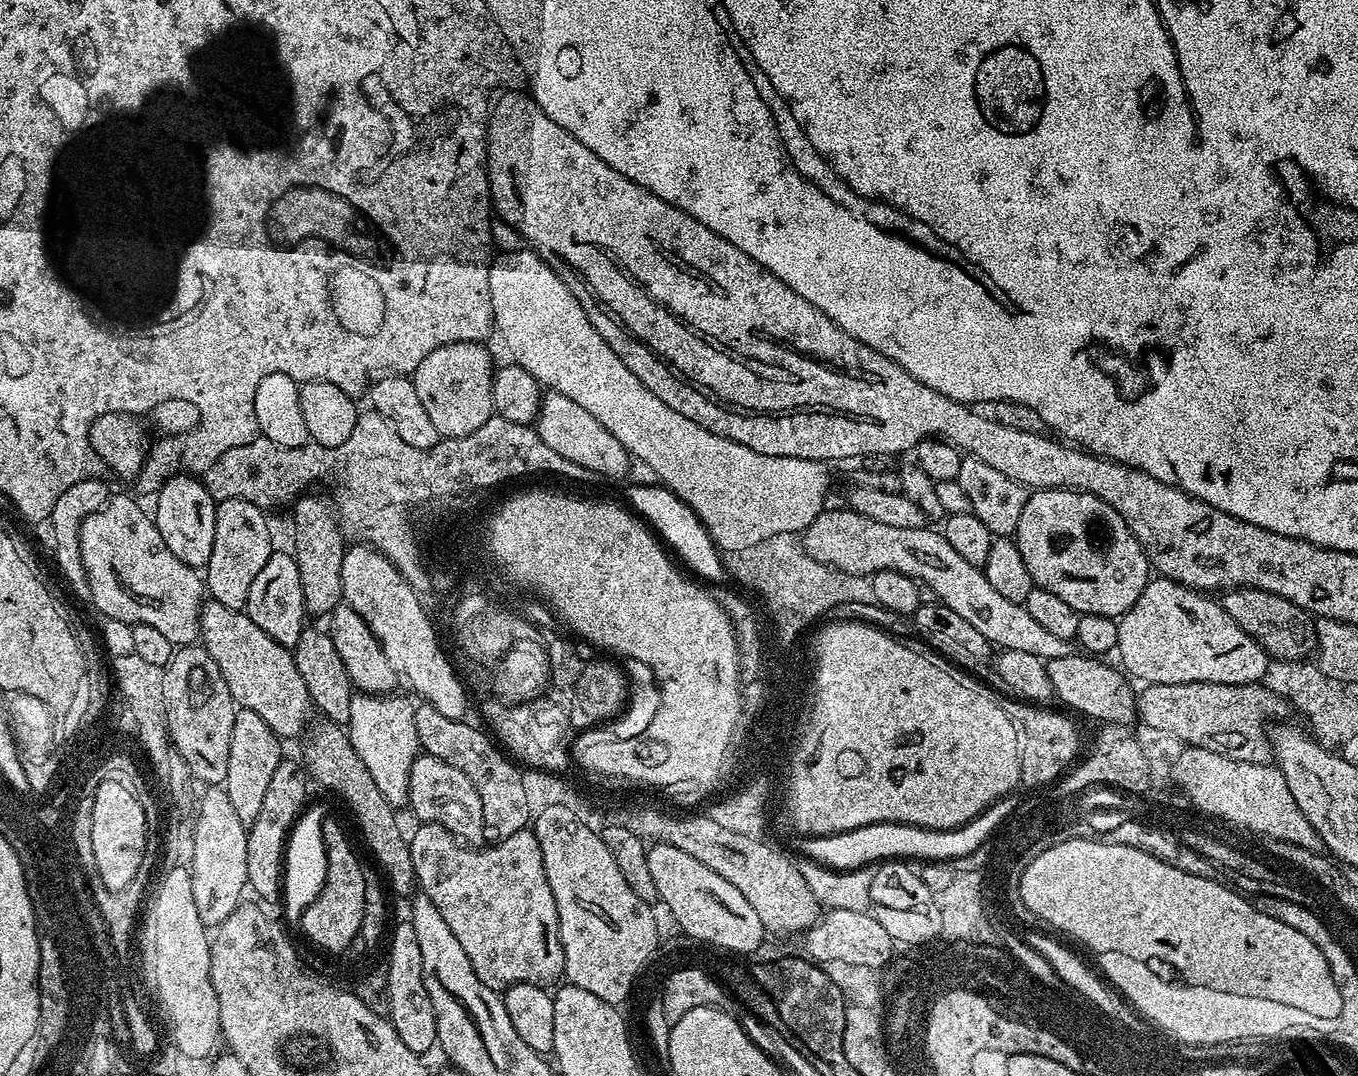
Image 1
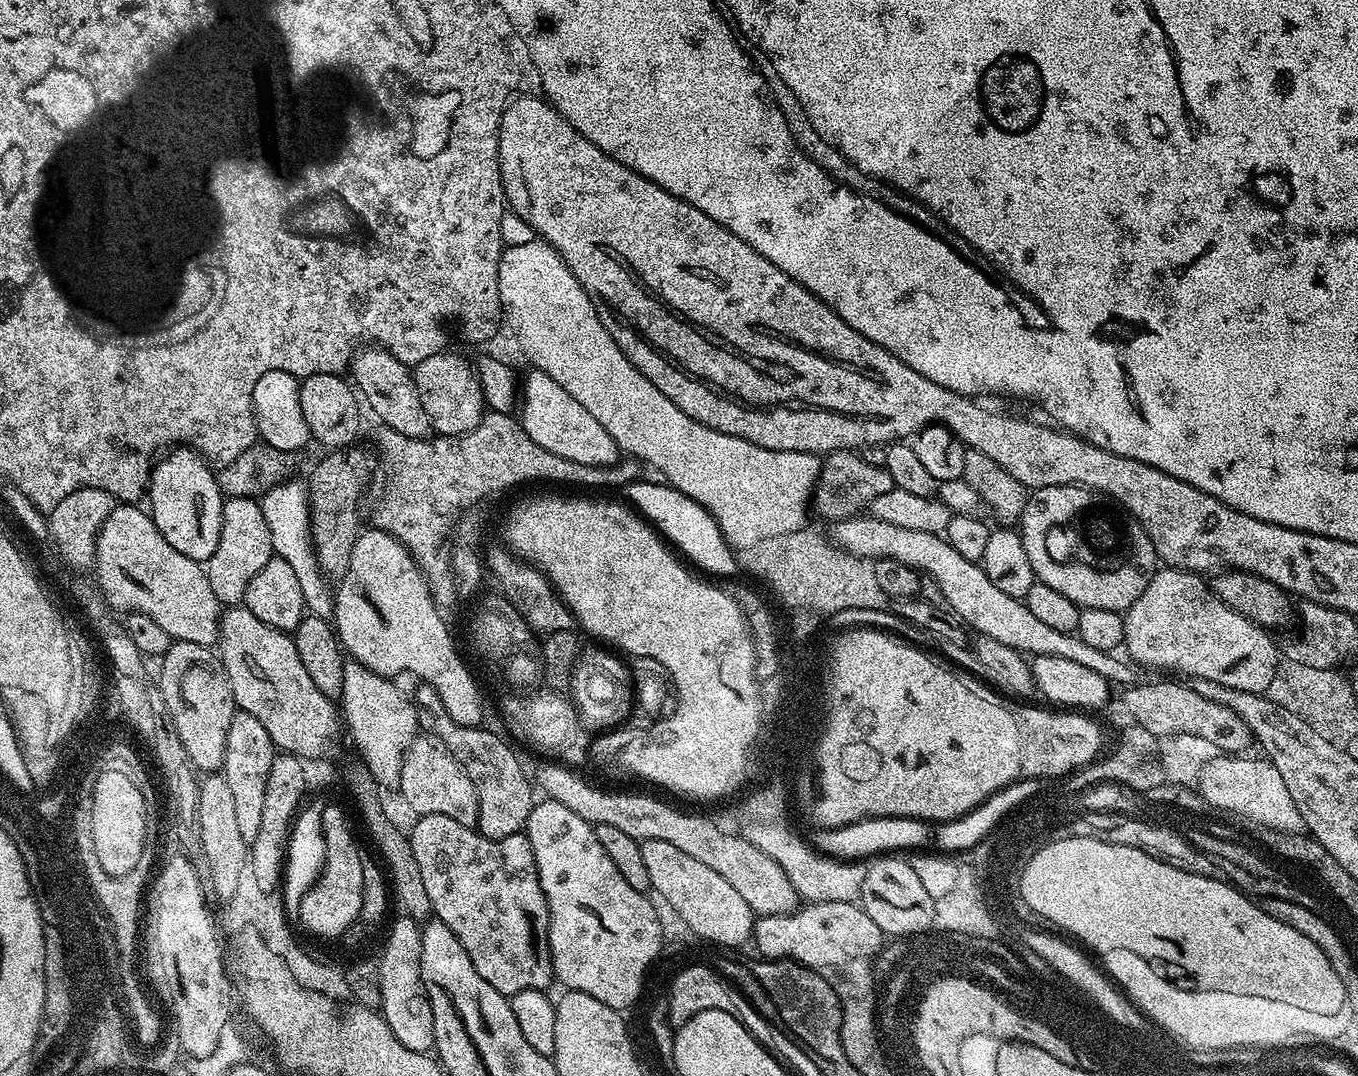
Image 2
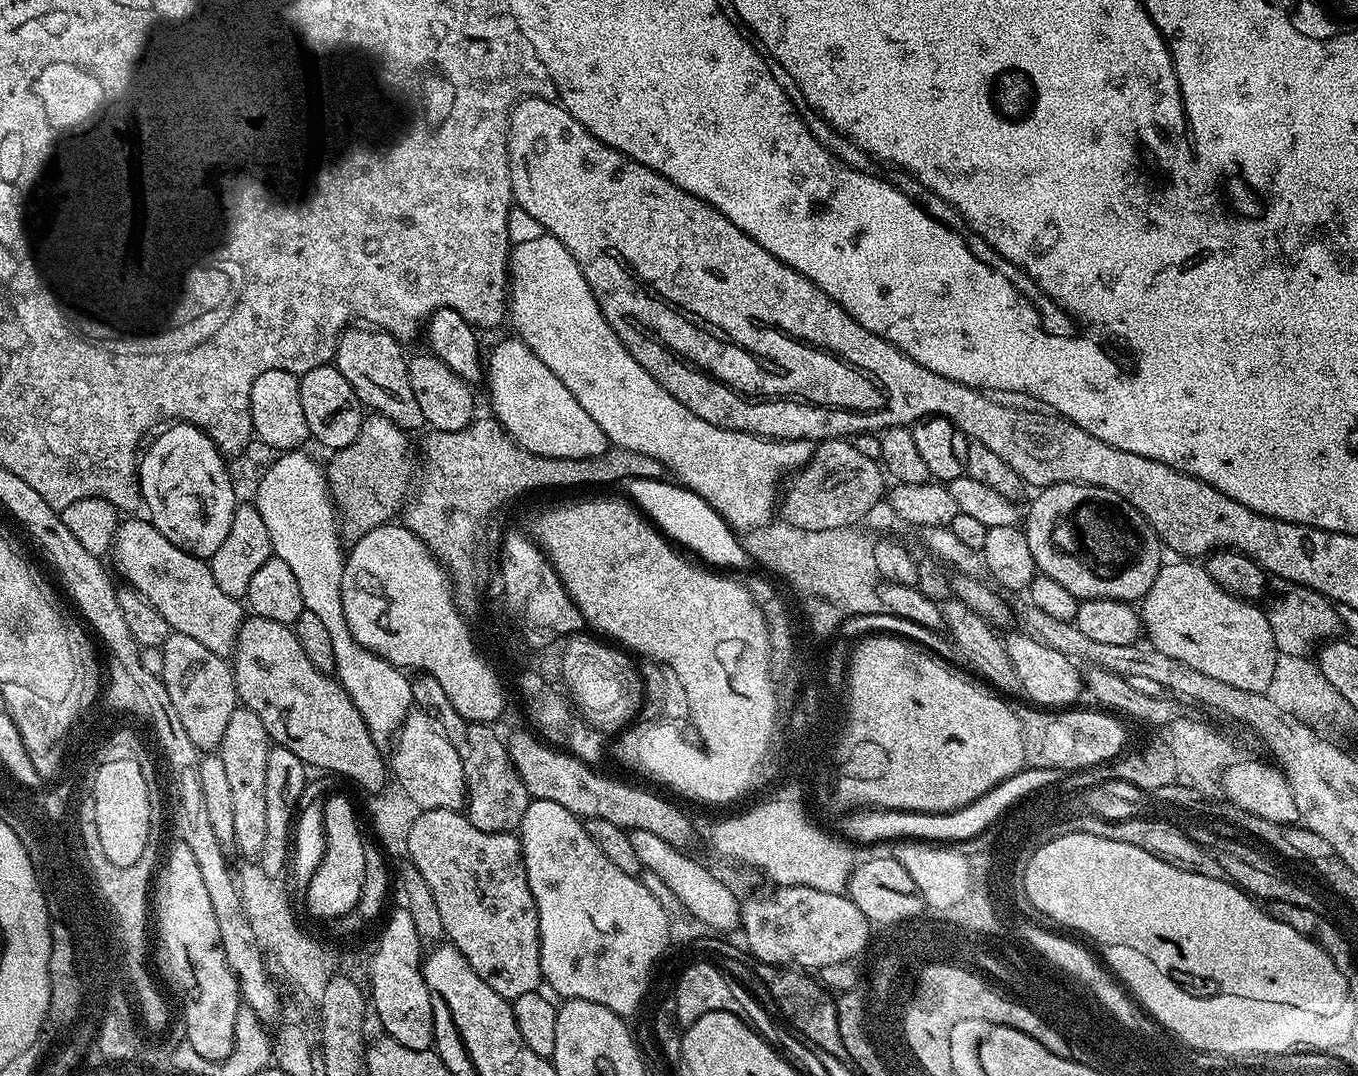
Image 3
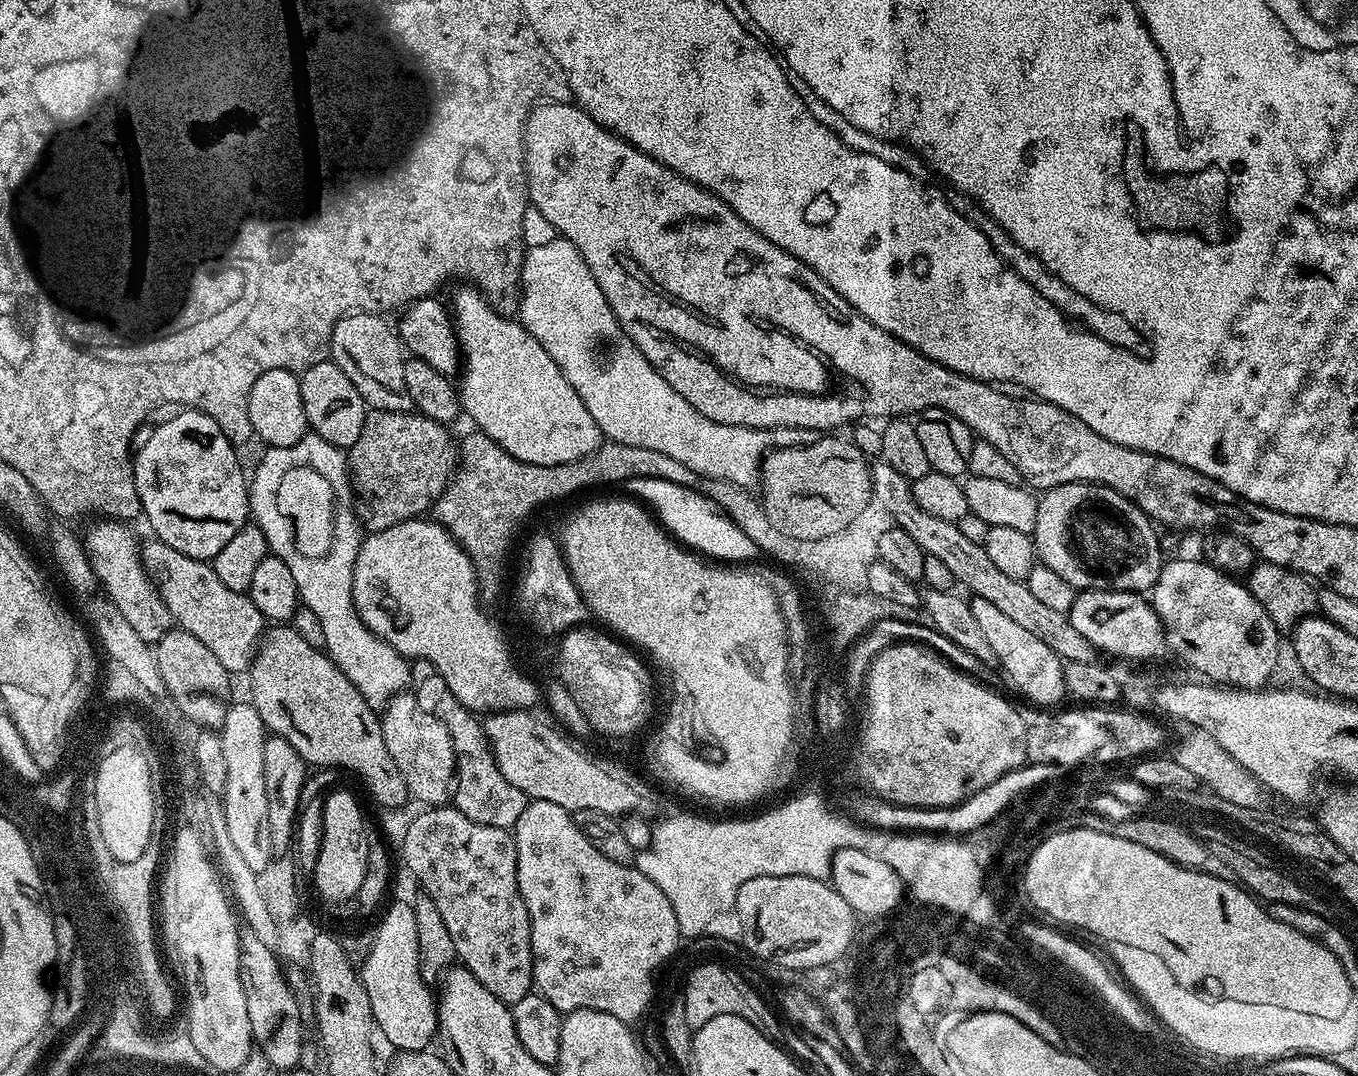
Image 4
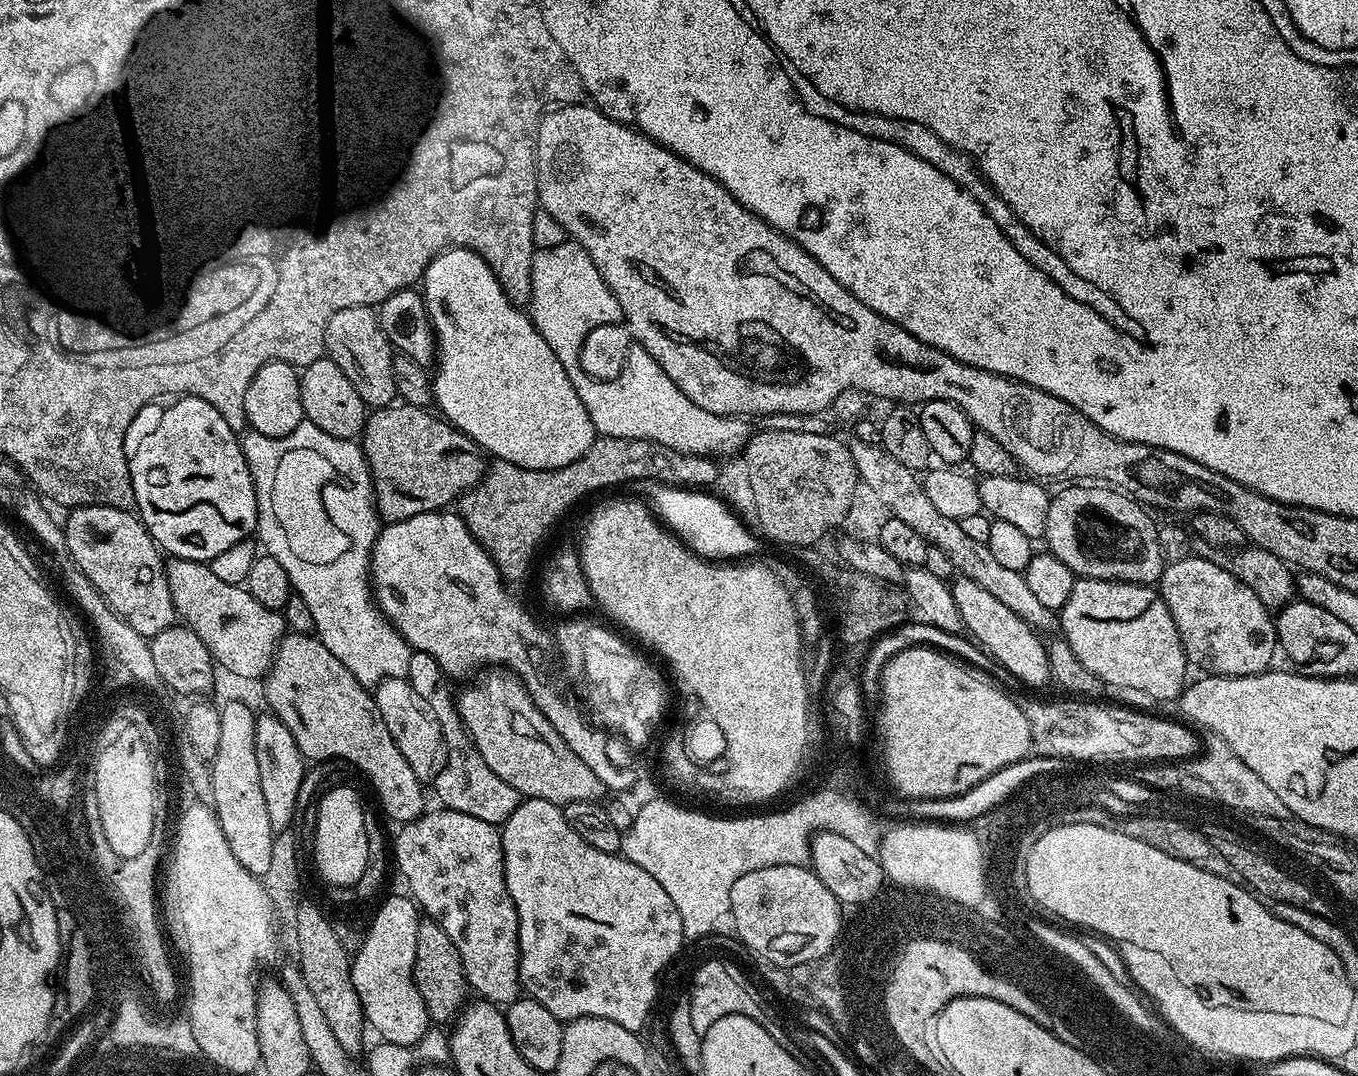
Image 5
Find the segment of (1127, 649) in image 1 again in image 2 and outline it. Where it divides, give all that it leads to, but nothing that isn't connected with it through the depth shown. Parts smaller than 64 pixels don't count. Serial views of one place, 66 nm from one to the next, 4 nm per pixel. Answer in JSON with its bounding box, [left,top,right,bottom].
[1123,567,1278,694]

